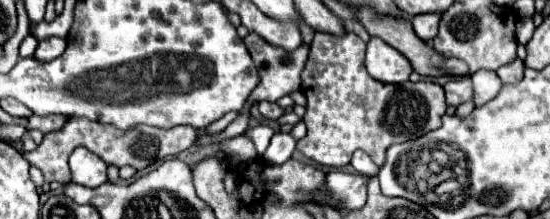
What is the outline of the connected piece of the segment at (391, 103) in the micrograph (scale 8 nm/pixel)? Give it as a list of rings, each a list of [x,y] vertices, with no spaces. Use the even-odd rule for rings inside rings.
[[[317,32],[311,42],[309,60],[301,72],[301,92],[307,98],[307,112],[303,116],[307,134],[297,140],[297,150],[317,164],[341,168],[349,164],[351,154],[361,148],[381,166],[389,146],[415,140],[441,126],[447,110],[441,84],[431,80],[381,84],[369,76],[363,60],[365,42],[353,32],[345,36]]]

